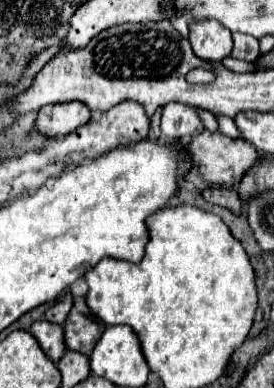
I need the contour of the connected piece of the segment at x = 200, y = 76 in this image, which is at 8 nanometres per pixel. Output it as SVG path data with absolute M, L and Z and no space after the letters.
M197 68L191 70L187 74L186 79L191 84L207 84L215 80L215 74L212 71Z

